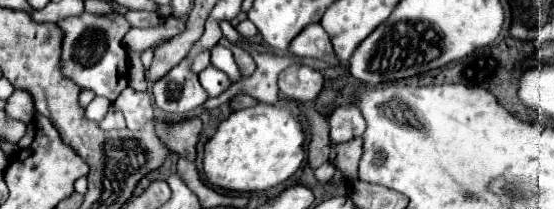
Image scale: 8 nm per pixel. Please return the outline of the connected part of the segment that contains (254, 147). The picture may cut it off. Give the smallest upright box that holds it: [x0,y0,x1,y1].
[203,103,305,193]

